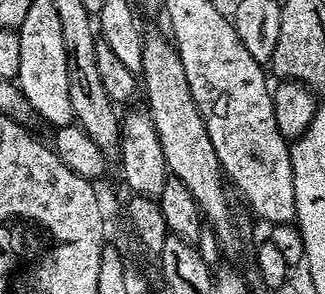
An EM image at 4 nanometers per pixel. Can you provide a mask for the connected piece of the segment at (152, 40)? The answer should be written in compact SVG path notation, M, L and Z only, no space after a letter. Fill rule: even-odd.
M166 34L143 36L143 52L141 53L141 65L143 73L141 76L141 91L147 94L146 110L151 112L151 120L155 126L157 137L161 141L161 153L165 153L167 170L174 178L181 181L193 193L193 201L197 201L199 213L203 217L204 224L211 227L216 235L218 250L225 256L235 255L239 251L239 235L235 232L235 223L231 220L231 207L227 204L227 193L225 187L225 176L223 166L217 161L217 149L213 149L213 141L209 141L209 133L205 129L205 121L197 109L197 101L193 101L193 93L189 89L189 81L185 77L185 65L181 65L179 50L175 48L174 42L169 41Z

